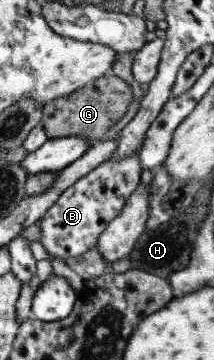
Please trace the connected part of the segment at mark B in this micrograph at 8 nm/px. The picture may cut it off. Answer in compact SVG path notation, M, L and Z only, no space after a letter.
M139 150L119 160L99 163L99 166L78 178L55 199L52 206L37 221L40 226L40 237L37 241L49 254L64 261L67 257L79 256L79 253L96 244L107 223L119 214L123 203L139 184L141 171L138 156Z

